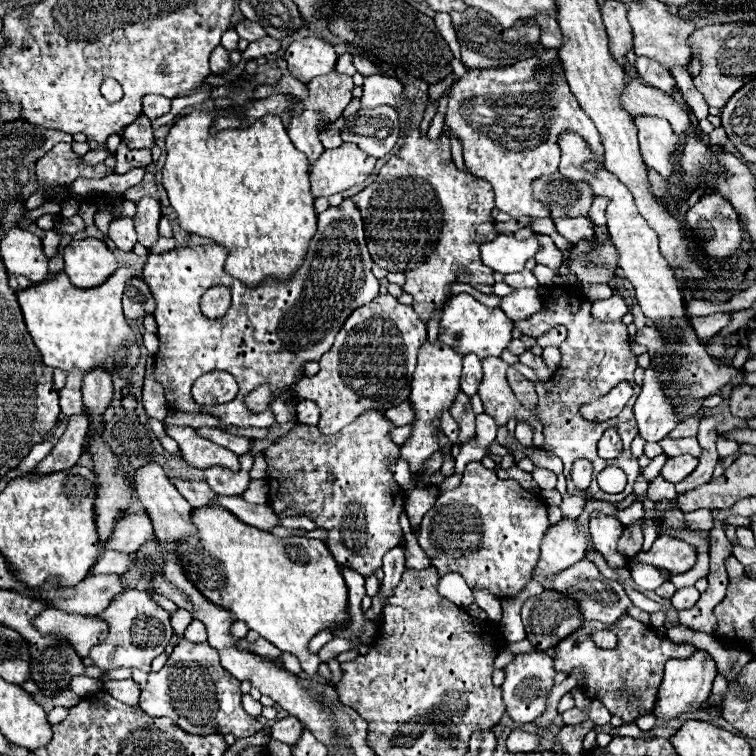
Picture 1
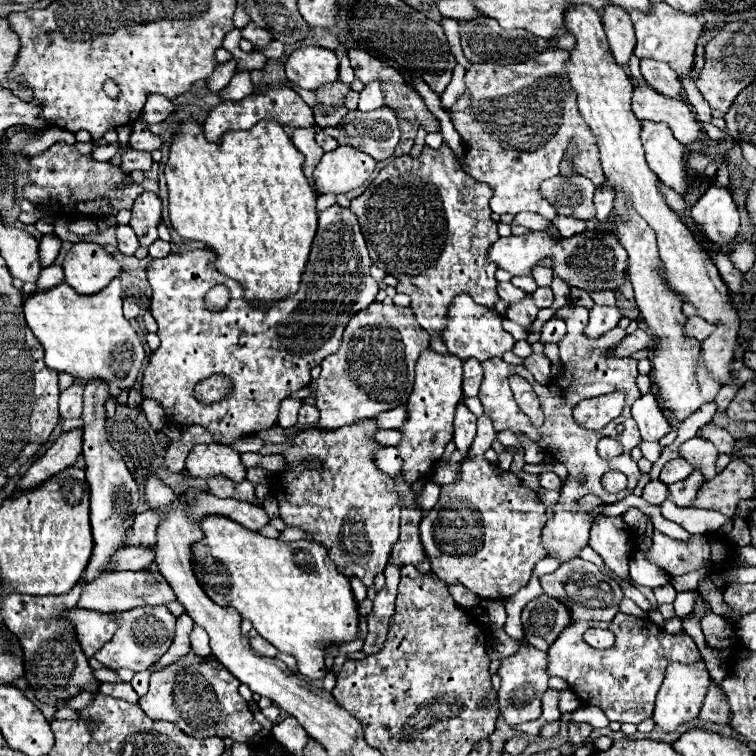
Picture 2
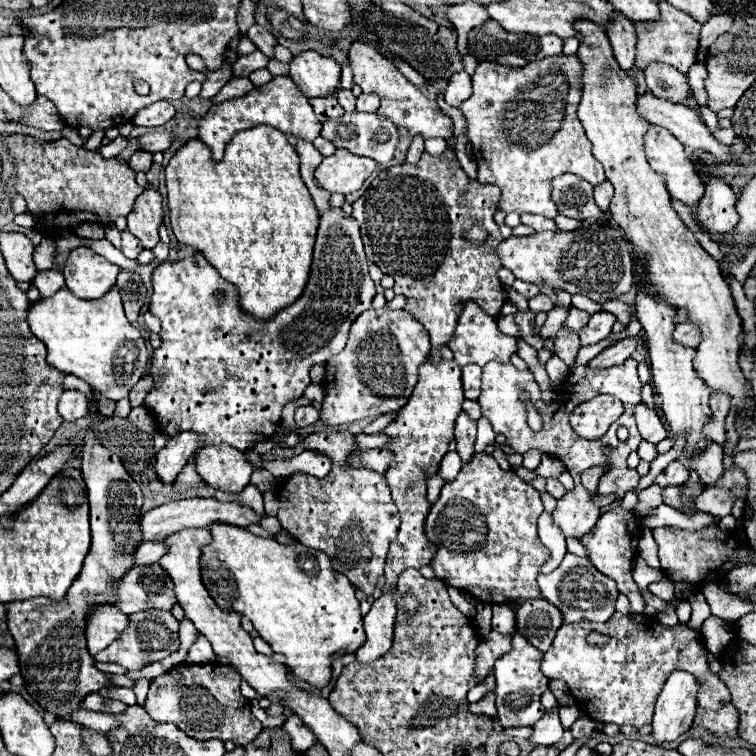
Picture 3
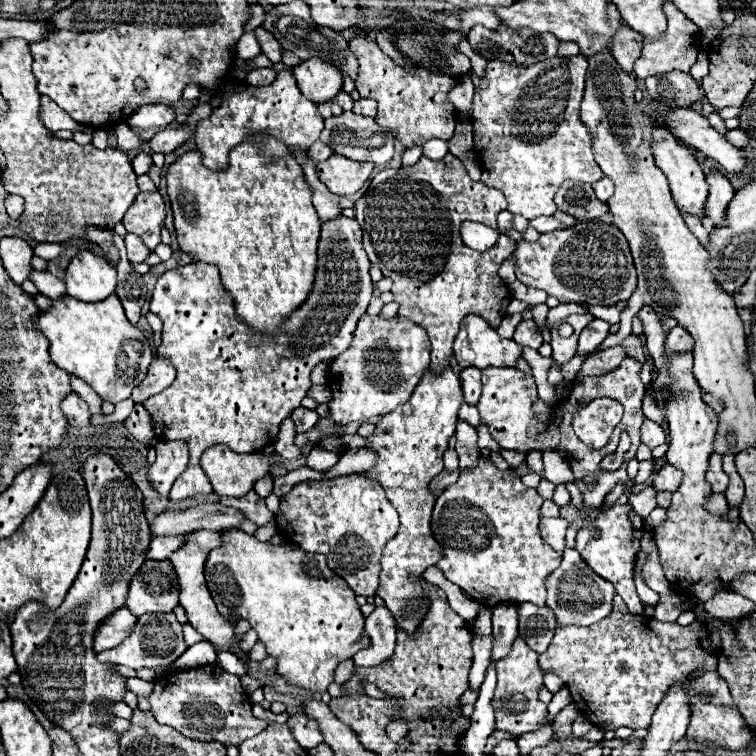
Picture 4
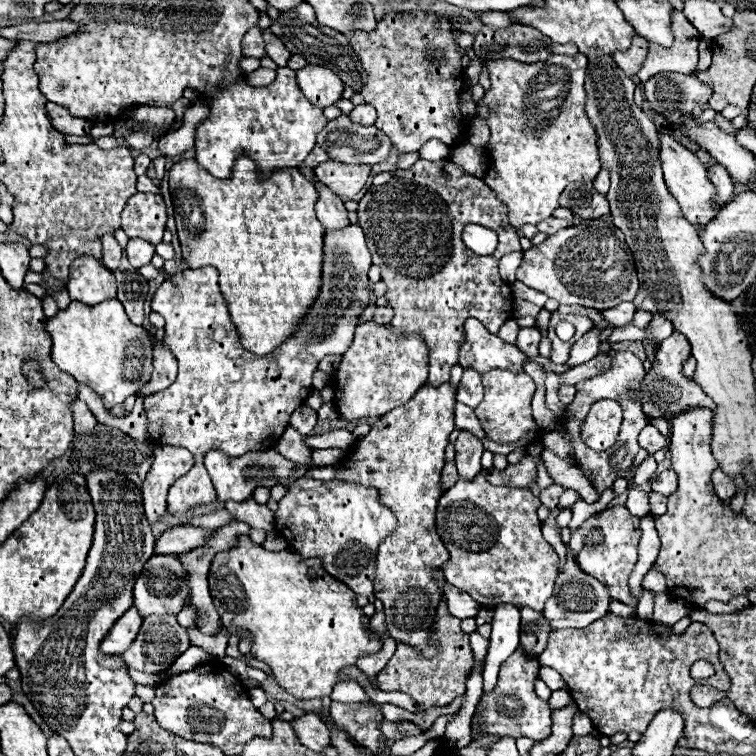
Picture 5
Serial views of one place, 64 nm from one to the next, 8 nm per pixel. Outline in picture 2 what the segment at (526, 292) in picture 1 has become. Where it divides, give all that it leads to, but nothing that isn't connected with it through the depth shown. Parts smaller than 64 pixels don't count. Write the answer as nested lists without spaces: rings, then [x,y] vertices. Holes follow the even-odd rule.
[[[526,294],[526,298],[522,302],[512,304],[508,308],[506,318],[512,320],[512,322],[516,322],[516,324],[520,324],[522,328],[530,328],[532,320],[536,318],[536,314],[538,314],[538,308],[536,308],[536,304],[532,300],[532,294]]]

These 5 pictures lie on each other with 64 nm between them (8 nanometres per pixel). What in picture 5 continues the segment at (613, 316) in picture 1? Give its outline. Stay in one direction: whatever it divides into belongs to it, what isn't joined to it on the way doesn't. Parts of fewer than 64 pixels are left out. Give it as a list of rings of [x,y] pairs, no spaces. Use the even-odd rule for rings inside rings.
[[[592,328],[578,342],[574,342],[574,346],[570,348],[570,356],[568,356],[566,366],[574,368],[574,366],[590,362],[598,354],[598,346],[600,346],[598,336],[600,336],[600,328]]]

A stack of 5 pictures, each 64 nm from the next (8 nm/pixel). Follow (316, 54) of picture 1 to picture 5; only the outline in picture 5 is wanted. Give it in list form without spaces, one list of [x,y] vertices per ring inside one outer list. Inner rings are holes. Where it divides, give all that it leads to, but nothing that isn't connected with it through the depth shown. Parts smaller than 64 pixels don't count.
[[[308,64],[306,68],[296,72],[298,76],[298,86],[302,94],[318,108],[328,108],[334,106],[344,92],[342,80],[328,68],[320,68],[314,64]]]

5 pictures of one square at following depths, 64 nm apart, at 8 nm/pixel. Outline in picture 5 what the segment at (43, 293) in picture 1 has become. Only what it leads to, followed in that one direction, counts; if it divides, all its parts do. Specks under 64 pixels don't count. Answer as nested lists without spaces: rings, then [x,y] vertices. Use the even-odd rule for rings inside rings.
[[[108,300],[104,304],[88,308],[86,304],[70,302],[70,306],[58,312],[54,318],[48,318],[46,330],[52,336],[52,362],[60,368],[60,372],[70,374],[76,382],[90,386],[102,400],[104,408],[110,410],[116,404],[122,404],[128,396],[134,396],[144,384],[150,382],[154,372],[152,366],[152,340],[146,328],[136,326],[124,312],[124,306],[118,300]]]

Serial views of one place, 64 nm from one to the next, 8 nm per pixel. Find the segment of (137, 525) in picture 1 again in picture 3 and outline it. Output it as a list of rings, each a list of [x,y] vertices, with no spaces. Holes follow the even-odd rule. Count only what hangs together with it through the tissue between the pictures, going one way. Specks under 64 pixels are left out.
[[[190,498],[190,500],[172,500],[164,506],[158,506],[142,516],[140,528],[142,528],[142,540],[162,540],[168,538],[174,532],[180,532],[184,528],[210,528],[214,524],[232,524],[232,526],[248,526],[248,524],[260,524],[260,518],[254,512],[248,512],[248,508],[240,508],[240,504],[232,502],[218,502],[214,498]]]

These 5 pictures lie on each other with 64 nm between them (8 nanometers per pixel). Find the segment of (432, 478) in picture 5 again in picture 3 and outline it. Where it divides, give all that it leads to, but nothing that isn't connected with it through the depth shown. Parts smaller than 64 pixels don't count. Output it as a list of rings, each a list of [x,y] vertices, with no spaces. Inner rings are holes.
[[[428,360],[420,366],[418,372],[420,378],[410,400],[398,410],[396,418],[384,430],[380,430],[380,434],[390,436],[390,442],[384,444],[380,450],[390,450],[394,454],[388,470],[382,476],[388,480],[392,500],[398,506],[402,518],[398,536],[396,540],[392,540],[386,556],[382,592],[390,592],[392,600],[396,602],[396,608],[406,610],[410,618],[416,616],[420,602],[412,594],[400,596],[396,584],[406,568],[418,570],[424,564],[430,564],[430,560],[436,556],[436,546],[432,546],[424,534],[424,520],[430,512],[430,502],[426,498],[426,480],[438,474],[440,470],[440,462],[448,452],[448,442],[454,440],[454,422],[462,412],[464,402],[460,366],[454,360],[442,360],[442,364],[432,364]]]

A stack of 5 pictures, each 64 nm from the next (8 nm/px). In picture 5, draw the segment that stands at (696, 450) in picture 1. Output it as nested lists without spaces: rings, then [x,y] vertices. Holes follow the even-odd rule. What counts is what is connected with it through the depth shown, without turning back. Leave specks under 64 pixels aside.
[[[716,468],[712,472],[712,482],[714,482],[714,488],[716,488],[716,494],[724,500],[724,502],[730,502],[736,494],[736,488],[732,484],[732,480],[728,476],[724,476],[724,472],[720,468]]]

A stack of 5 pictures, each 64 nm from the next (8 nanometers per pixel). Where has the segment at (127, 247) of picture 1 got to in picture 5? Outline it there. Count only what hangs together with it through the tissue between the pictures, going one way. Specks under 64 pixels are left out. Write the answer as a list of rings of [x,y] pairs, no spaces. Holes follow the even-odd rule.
[[[132,238],[128,240],[128,248],[126,248],[126,256],[130,260],[130,264],[140,270],[142,266],[148,266],[152,262],[152,256],[156,254],[156,248],[140,238]]]

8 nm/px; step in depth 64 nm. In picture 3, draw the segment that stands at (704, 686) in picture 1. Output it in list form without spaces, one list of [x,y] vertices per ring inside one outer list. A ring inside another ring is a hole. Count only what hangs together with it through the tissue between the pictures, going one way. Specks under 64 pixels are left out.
[[[676,670],[672,678],[666,680],[652,720],[654,746],[666,746],[692,726],[698,688],[696,678],[682,670]]]

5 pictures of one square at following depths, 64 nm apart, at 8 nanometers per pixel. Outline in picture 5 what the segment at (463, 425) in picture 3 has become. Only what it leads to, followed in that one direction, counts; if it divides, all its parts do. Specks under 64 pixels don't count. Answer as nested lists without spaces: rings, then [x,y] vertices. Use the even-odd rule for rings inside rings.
[[[462,430],[456,440],[456,466],[462,480],[472,480],[480,470],[480,456],[484,452],[484,446],[480,440],[476,440],[470,432]]]

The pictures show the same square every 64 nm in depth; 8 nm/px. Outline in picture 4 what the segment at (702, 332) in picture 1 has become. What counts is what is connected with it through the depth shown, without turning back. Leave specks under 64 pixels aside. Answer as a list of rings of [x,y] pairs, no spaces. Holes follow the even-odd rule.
[[[676,326],[668,332],[664,354],[674,356],[674,354],[680,354],[680,352],[688,352],[692,348],[694,348],[694,340],[692,340],[692,336],[688,336],[688,332],[684,328]]]

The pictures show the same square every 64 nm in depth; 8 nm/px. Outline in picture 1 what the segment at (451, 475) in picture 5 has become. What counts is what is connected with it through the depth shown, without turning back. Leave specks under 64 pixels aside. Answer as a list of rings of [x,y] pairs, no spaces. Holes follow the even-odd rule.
[[[426,486],[426,488],[412,488],[406,492],[406,512],[410,516],[410,522],[416,526],[422,516],[434,506],[434,500],[438,498],[438,486]]]

